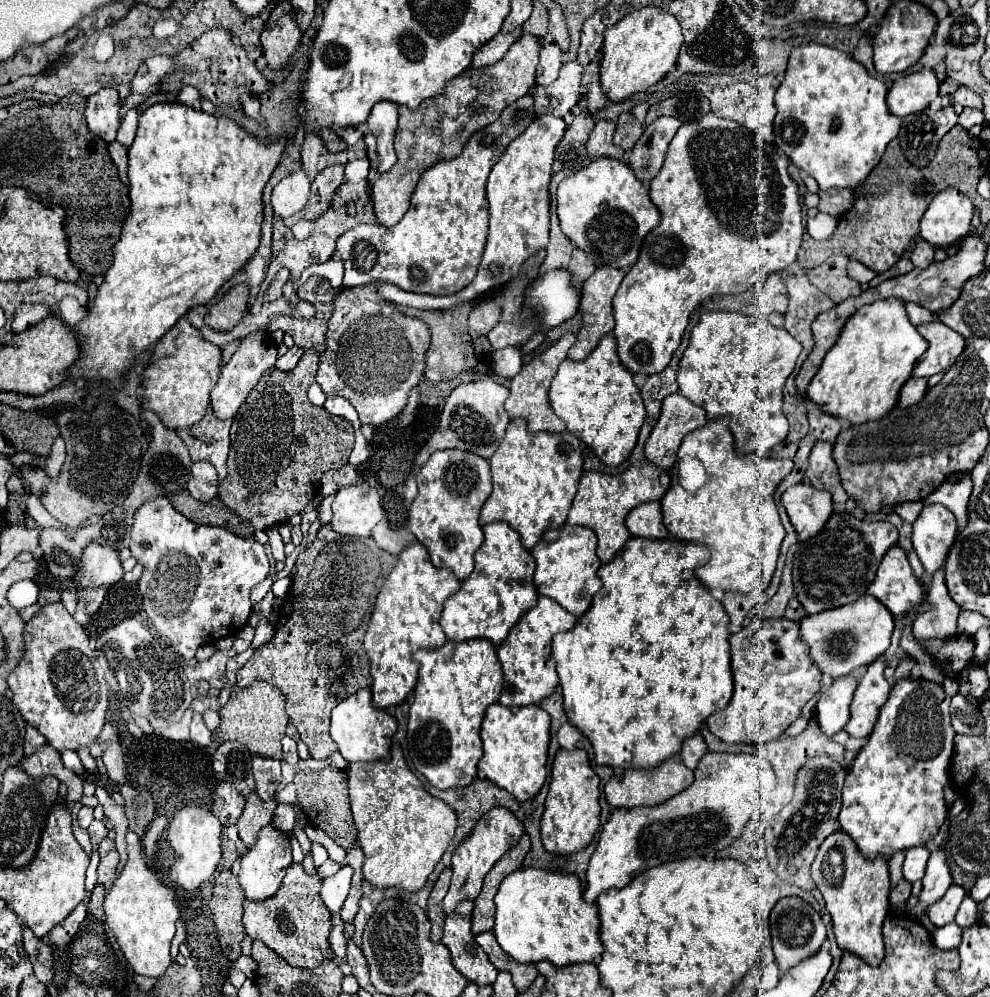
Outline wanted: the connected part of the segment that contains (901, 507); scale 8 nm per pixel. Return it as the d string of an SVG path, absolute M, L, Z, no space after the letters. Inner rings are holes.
M904 502L904 504L898 504L898 506L896 506L896 512L898 512L906 522L912 524L912 522L918 518L918 514L920 514L922 508L924 508L922 502Z

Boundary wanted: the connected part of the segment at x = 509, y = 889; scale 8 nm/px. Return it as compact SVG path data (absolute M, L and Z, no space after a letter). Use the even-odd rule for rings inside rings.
M518 868L508 874L494 898L494 936L502 950L518 962L530 964L550 960L554 966L572 962L596 962L602 954L598 938L598 908L588 904L576 874L548 872L540 868Z

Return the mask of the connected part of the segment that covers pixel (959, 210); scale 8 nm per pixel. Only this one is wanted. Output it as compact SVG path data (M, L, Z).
M946 188L934 196L920 222L920 236L942 248L970 234L974 206L958 188Z

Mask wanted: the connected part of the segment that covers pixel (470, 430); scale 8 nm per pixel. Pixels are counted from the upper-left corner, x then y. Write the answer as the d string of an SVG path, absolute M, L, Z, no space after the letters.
M488 378L456 386L450 392L450 396L446 398L438 426L434 428L426 446L416 456L416 468L420 468L430 458L432 452L444 450L444 448L458 448L458 450L478 454L482 458L490 458L494 454L494 450L498 448L498 444L502 442L506 424L510 422L510 418L504 410L506 398L508 398L508 388L500 386L498 382L488 380Z

